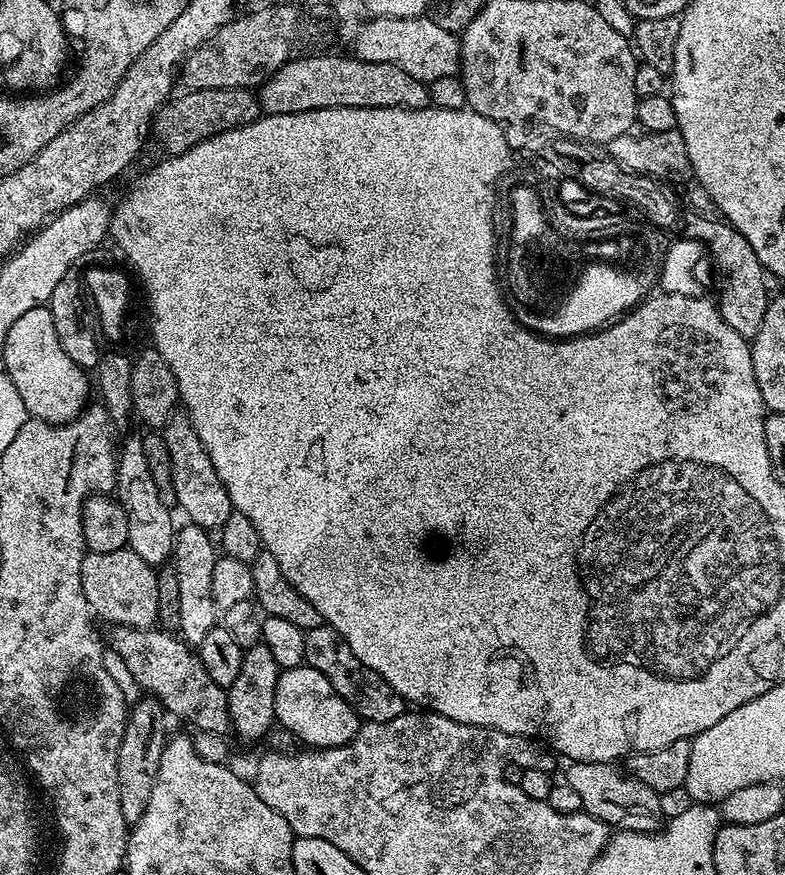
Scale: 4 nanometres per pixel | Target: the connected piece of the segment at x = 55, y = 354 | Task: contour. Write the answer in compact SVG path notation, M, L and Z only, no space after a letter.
M47 306L26 310L26 314L22 314L14 326L10 326L2 356L3 371L8 373L10 382L14 382L22 402L26 402L29 417L51 424L69 424L89 403L89 373L77 366L66 350L62 350L58 330L54 330L52 312Z

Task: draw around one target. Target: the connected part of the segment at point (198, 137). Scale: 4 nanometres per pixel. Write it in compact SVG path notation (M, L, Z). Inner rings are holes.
M194 88L169 99L168 103L156 113L150 129L153 137L160 139L168 156L177 156L214 134L234 130L259 120L262 115L260 97L250 88ZM177 99L177 100L176 100Z

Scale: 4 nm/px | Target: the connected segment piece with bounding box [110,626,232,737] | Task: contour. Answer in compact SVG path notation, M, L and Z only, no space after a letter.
M119 626L113 627L112 631L112 644L110 640L111 651L119 654L122 662L126 662L126 666L129 667L130 674L136 680L136 683L147 695L156 697L160 702L161 708L165 713L171 714L172 712L176 716L181 716L184 720L189 720L193 724L193 729L196 732L209 731L213 734L218 734L227 737L232 732L232 719L230 718L230 710L228 709L228 693L222 686L218 686L218 682L214 682L214 678L210 678L210 674L206 674L206 666L202 666L199 655L193 652L193 649L189 647L187 643L179 635L173 634L171 631L163 631L159 627L153 626L150 628L122 628Z

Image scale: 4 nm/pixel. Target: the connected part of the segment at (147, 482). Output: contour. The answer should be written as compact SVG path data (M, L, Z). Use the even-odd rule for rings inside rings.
M139 435L128 436L125 440L122 440L116 461L116 487L114 492L120 501L120 505L126 510L126 522L130 522L128 547L147 564L163 565L172 555L172 541L174 539L172 515L174 515L174 512L173 509L164 505L162 498L158 498L158 486L150 474L149 459L146 458L144 441Z

